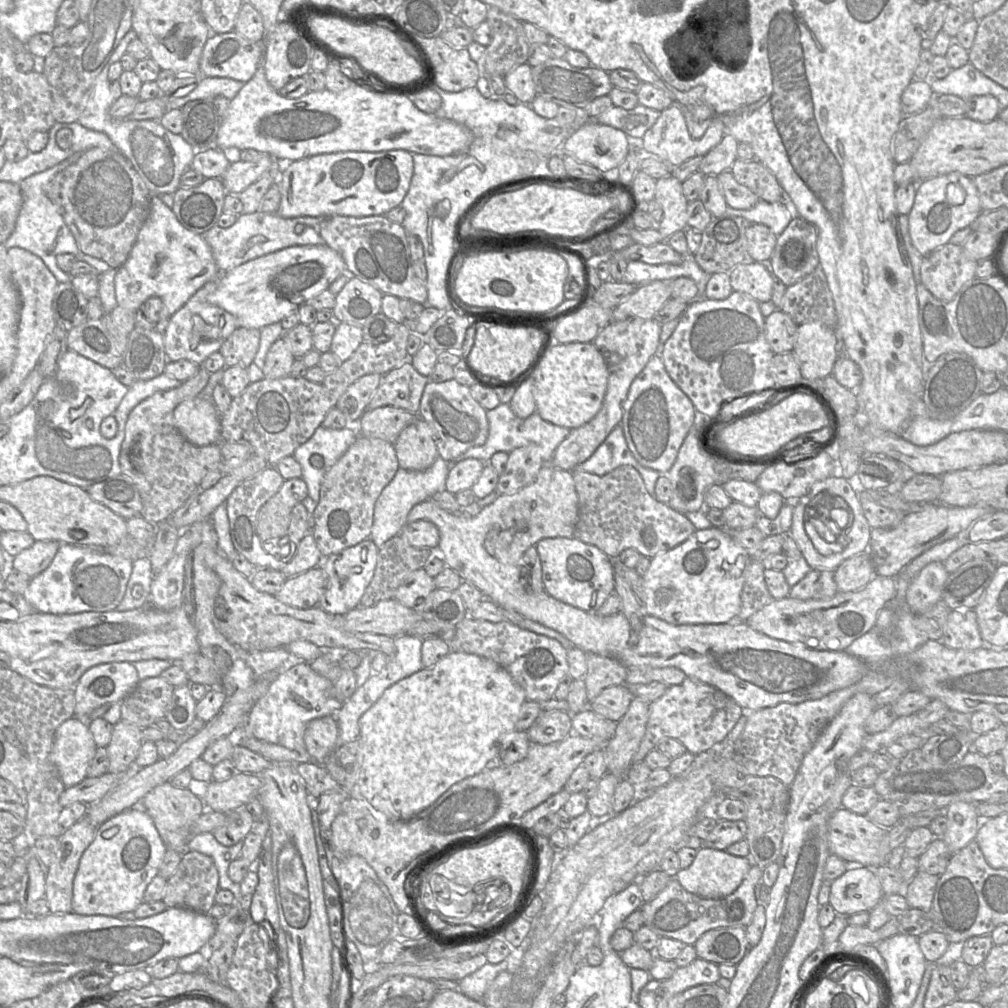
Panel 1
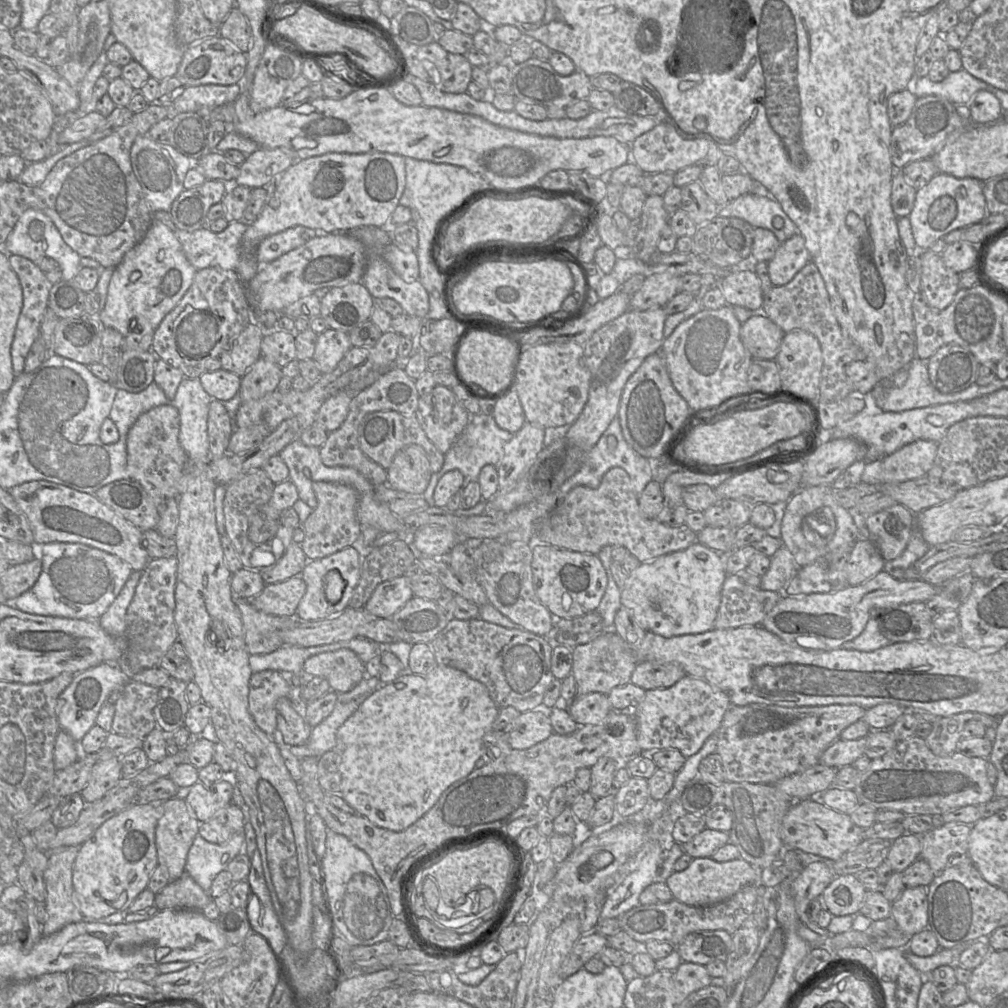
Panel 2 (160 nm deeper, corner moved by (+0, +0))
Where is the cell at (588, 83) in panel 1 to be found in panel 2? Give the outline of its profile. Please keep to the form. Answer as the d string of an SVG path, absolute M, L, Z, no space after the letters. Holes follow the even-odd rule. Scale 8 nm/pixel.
M535 57L520 64L510 64L510 74L512 93L517 100L538 104L545 108L566 108L577 101L586 99L593 89L591 78L583 72L576 70L571 75L563 76L558 74L548 61Z

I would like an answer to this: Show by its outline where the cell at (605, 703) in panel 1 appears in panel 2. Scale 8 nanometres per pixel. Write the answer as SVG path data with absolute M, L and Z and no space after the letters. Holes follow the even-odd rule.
M591 692L575 696L567 711L579 725L598 724L612 710L607 694Z

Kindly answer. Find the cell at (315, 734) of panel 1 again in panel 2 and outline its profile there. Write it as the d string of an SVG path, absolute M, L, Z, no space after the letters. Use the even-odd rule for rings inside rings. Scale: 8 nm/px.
M287 698L276 702L277 729L288 745L299 746L307 742L312 728L304 719L300 708L293 705Z

